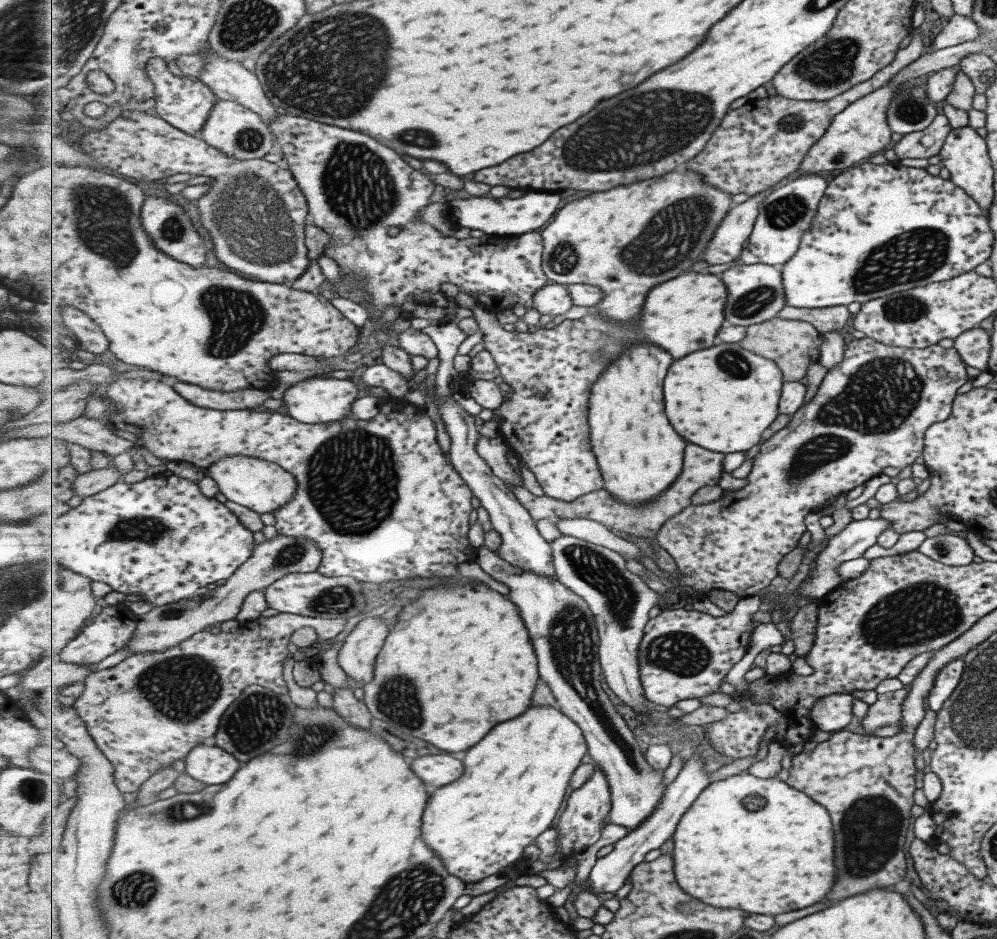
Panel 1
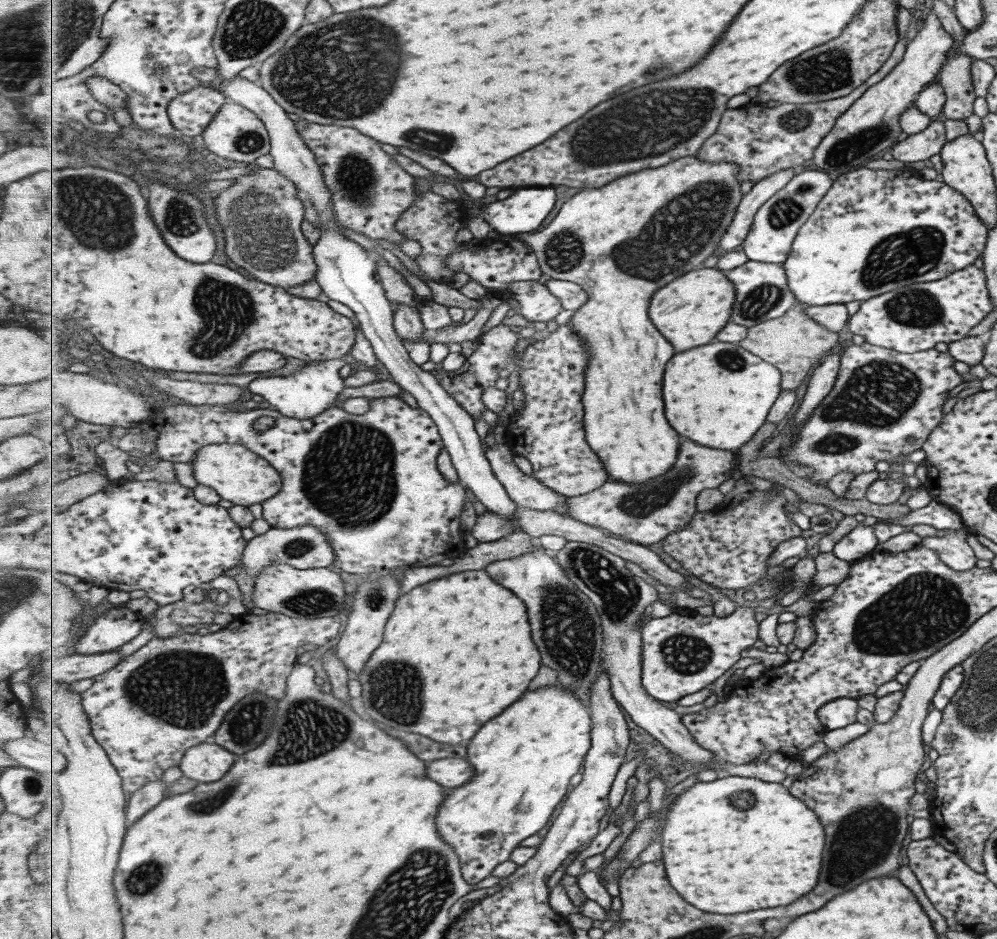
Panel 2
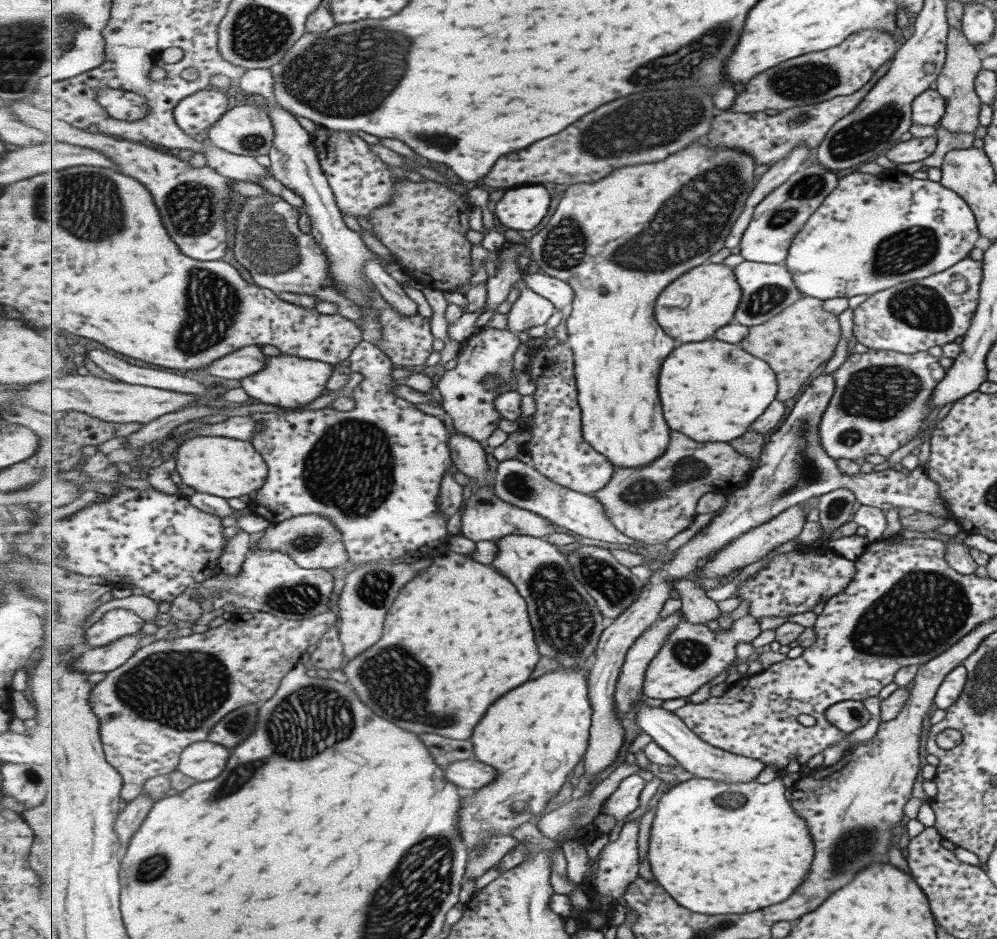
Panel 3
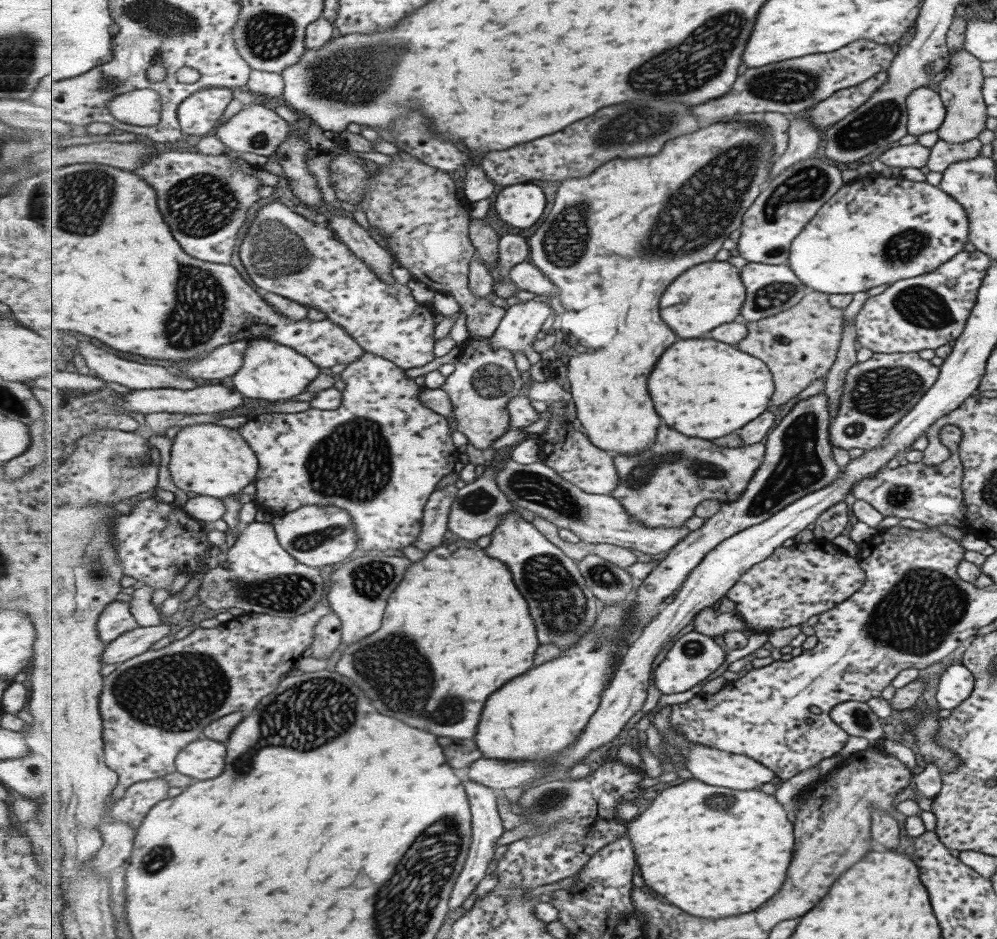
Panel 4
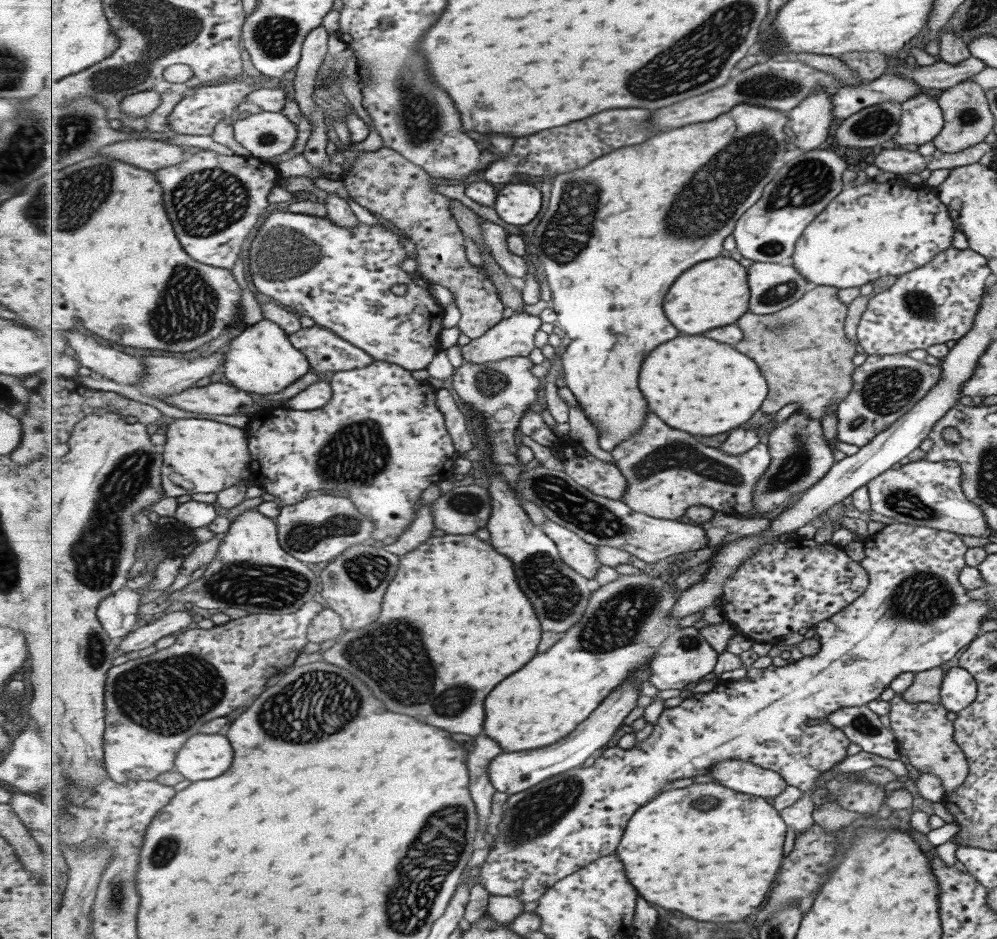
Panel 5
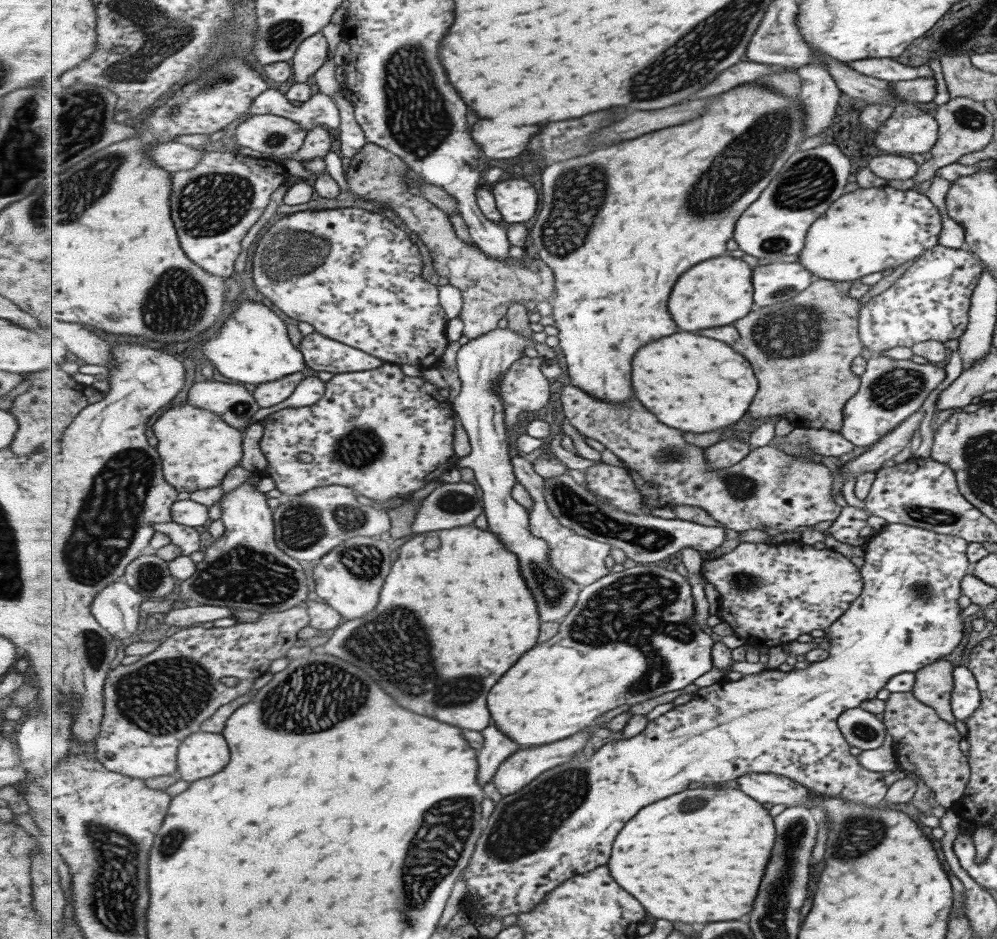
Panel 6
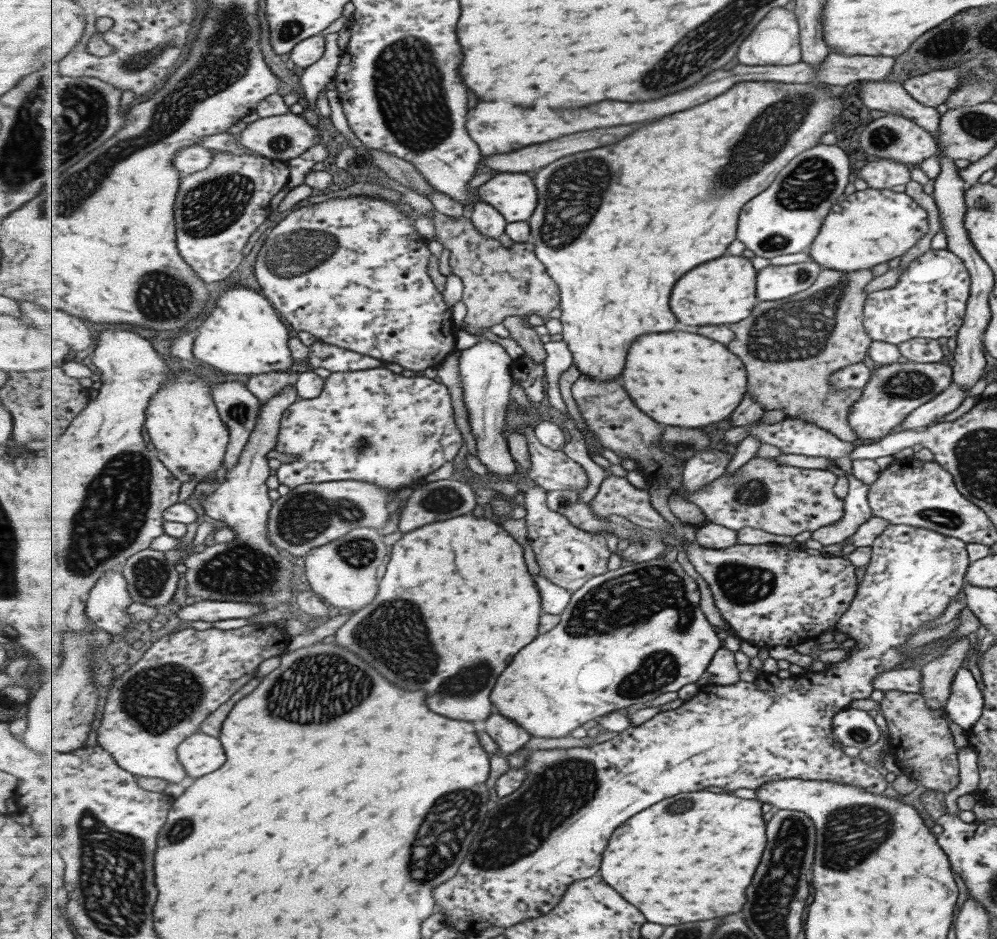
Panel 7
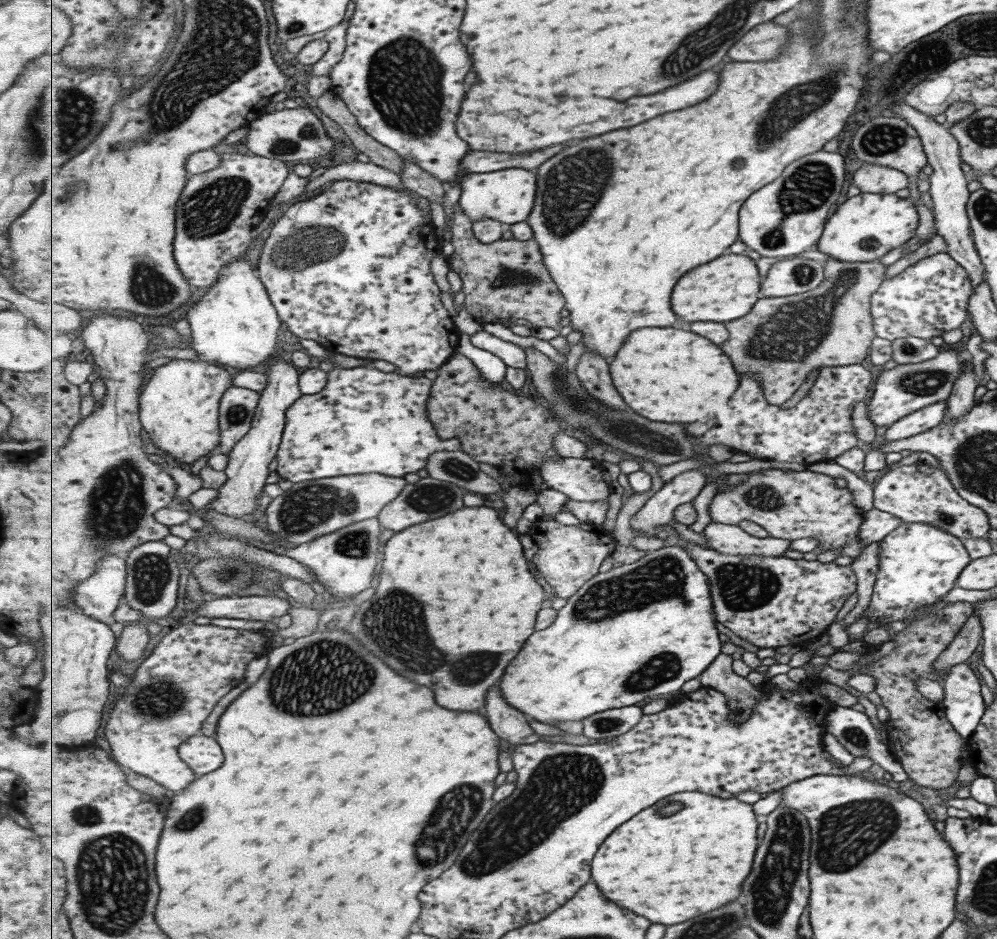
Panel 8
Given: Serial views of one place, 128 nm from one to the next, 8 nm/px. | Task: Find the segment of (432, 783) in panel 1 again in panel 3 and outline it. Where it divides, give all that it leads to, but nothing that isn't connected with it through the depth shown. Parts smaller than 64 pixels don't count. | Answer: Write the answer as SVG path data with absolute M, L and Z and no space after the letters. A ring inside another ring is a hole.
M476 758L458 760L445 766L444 770L447 778L453 781L453 784L467 788L470 792L475 789L485 788L496 780L500 774L497 768L485 764Z

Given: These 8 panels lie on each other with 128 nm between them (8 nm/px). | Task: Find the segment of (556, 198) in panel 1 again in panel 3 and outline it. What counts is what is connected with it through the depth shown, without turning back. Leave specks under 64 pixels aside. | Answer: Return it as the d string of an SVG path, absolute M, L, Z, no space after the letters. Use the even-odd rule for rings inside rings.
M523 186L505 192L503 200L497 204L498 223L509 229L533 230L547 216L547 206L551 204L551 194L545 186Z

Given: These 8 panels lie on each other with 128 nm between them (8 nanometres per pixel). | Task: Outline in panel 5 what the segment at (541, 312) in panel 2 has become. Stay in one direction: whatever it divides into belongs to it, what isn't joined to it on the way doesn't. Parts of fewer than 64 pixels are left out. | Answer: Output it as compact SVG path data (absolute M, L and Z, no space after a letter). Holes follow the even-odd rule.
M515 312L485 335L463 345L463 360L481 364L499 362L510 356L527 357L535 350L535 334L541 330L541 324L539 315Z

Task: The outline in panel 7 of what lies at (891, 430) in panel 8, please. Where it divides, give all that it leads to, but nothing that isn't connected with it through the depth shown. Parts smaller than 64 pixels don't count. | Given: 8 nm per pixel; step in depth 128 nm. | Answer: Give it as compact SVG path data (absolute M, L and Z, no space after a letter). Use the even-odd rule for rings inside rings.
M951 382L943 392L912 410L899 425L904 432L915 432L922 426L940 422L946 414L953 412L966 396L967 390Z

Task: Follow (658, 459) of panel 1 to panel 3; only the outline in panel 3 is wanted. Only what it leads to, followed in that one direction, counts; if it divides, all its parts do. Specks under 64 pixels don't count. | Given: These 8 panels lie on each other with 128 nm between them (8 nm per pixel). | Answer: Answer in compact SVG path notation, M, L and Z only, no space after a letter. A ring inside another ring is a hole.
M708 138L697 141L691 147L677 152L657 164L617 168L617 172L613 172L613 176L605 176L605 180L599 180L597 184L577 184L577 186L569 188L569 192L563 196L563 200L555 212L555 218L549 222L549 226L542 228L527 242L528 251L533 258L536 270L563 280L574 288L575 296L565 322L566 335L568 336L566 343L572 348L572 354L576 359L576 385L579 388L578 400L582 408L584 437L589 441L589 444L593 445L593 448L597 449L597 452L608 457L615 467L645 467L660 459L667 452L667 446L671 442L671 434L667 430L671 430L671 428L669 428L667 420L663 418L663 408L661 408L661 400L659 400L659 372L661 372L661 366L663 366L665 358L669 356L669 352L675 350L677 342L655 320L657 298L679 276L683 276L685 272L689 272L695 266L705 264L707 258L711 258L713 254L717 254L719 250L726 247L726 240L731 234L733 225L744 212L745 204L758 182L755 179L756 160L753 156L749 156L741 150L731 150L727 147L709 148L707 141ZM699 186L701 186L701 190L699 190ZM691 194L699 194L699 196L691 202ZM679 218L681 218L681 222L679 222Z

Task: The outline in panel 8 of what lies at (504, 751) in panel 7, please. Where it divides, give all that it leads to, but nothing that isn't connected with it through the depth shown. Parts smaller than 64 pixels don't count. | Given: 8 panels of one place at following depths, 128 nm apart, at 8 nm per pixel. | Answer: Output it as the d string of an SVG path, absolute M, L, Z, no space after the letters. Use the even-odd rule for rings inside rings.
M496 684L489 692L489 704L487 704L487 716L493 724L493 730L501 736L505 745L519 746L533 744L541 740L539 734L529 726L529 716L521 709L515 708L503 697L500 684Z

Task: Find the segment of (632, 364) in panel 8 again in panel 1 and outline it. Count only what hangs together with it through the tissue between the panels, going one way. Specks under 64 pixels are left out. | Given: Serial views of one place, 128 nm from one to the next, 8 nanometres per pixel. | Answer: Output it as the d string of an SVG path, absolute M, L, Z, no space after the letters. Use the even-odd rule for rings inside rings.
M721 344L701 352L693 352L693 356L685 356L685 360L675 360L669 376L665 380L665 402L669 420L685 440L693 444L701 444L713 452L745 452L757 446L763 440L763 432L776 422L780 416L780 400L784 390L784 372L775 360L760 354L753 354L737 344Z

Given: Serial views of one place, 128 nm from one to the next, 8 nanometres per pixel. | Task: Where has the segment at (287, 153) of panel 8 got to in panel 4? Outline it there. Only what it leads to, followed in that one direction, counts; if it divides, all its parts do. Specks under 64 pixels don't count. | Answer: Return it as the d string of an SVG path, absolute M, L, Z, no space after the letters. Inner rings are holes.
M255 104L239 111L227 124L221 125L215 136L225 144L228 150L240 153L253 153L264 157L275 155L288 140L290 127L274 110L274 105Z

